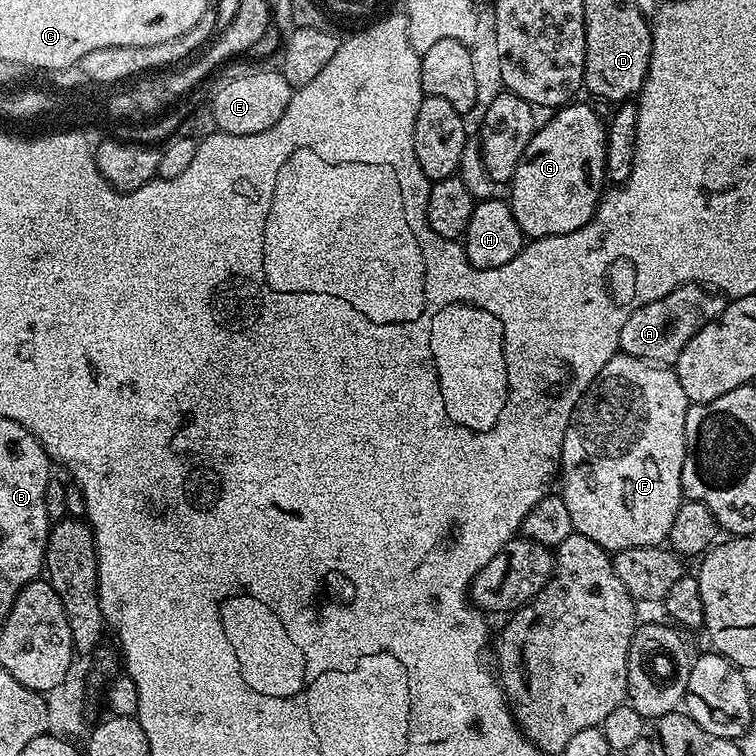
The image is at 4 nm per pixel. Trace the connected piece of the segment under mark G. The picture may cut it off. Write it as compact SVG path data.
M569 102L553 111L548 121L541 123L537 127L536 133L530 138L530 146L526 146L526 150L522 154L522 158L518 162L518 170L514 170L510 181L510 189L512 188L512 196L510 195L510 203L514 218L518 218L518 226L524 232L525 237L535 238L537 236L557 236L558 234L570 234L574 230L578 230L582 226L590 224L592 215L596 212L596 207L600 205L600 198L606 188L606 177L604 175L604 159L606 158L606 146L604 143L608 141L605 121L600 120L600 116L588 104L580 104L581 102Z

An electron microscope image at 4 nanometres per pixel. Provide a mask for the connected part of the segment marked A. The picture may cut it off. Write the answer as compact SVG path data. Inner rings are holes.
M682 284L670 294L643 304L630 314L630 318L626 318L620 335L620 352L625 356L648 360L651 364L675 365L686 342L690 342L702 326L718 318L725 303L725 297L715 290L699 284Z

